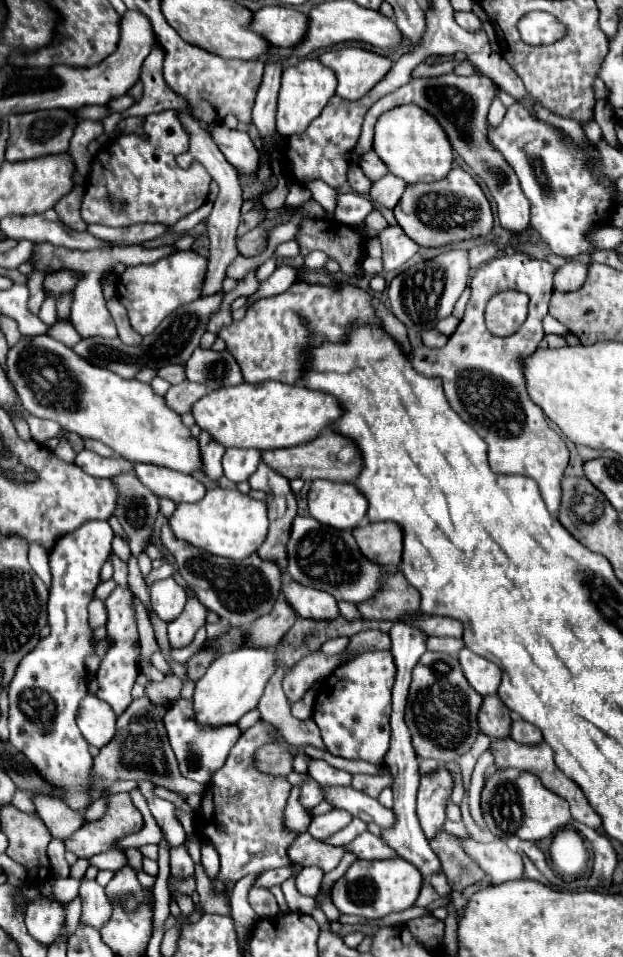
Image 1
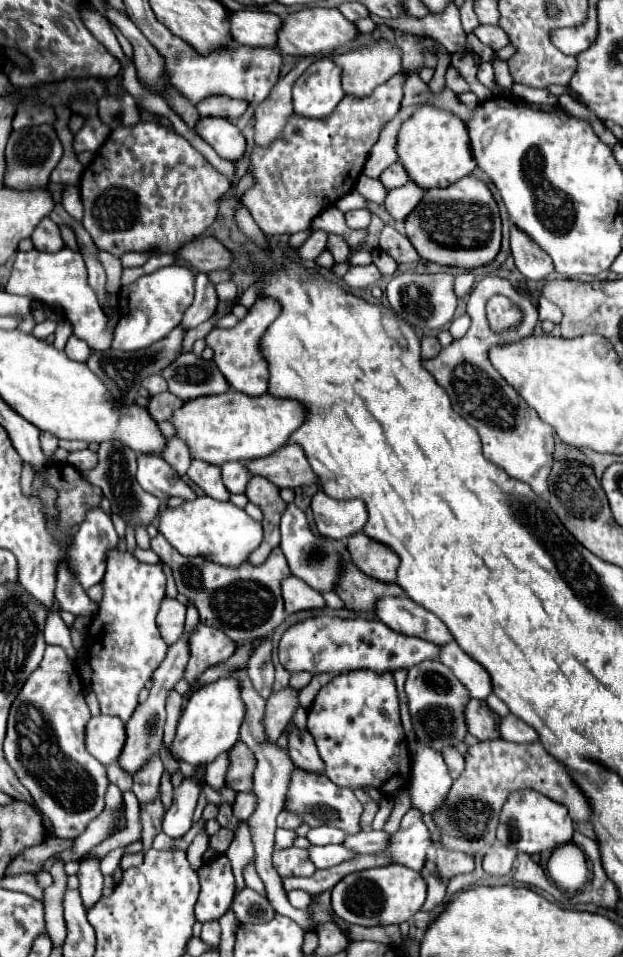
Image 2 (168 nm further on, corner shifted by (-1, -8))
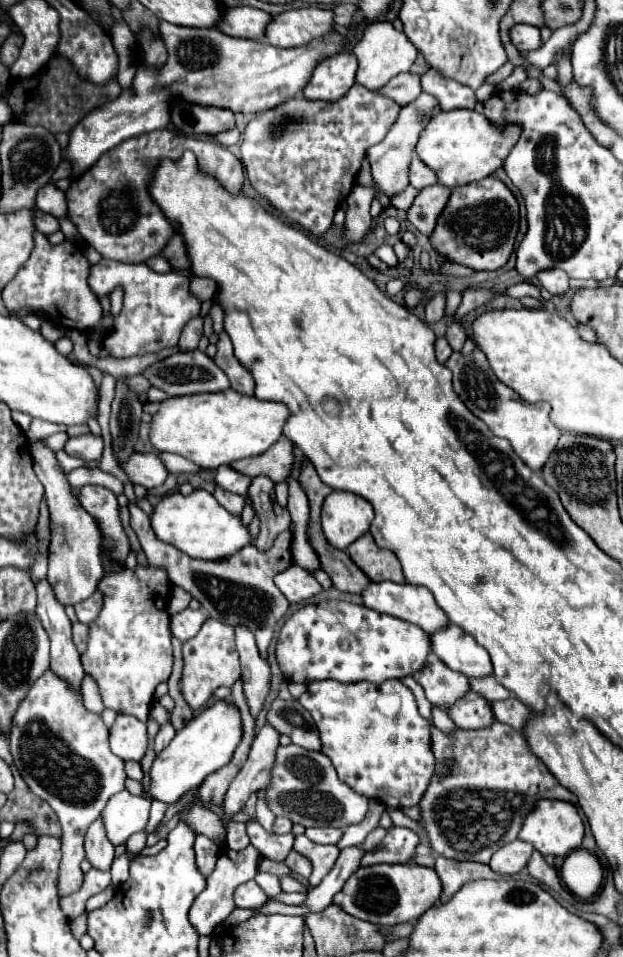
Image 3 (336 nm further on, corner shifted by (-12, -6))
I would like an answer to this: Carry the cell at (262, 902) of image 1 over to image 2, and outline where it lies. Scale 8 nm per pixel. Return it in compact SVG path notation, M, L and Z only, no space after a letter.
M243 888L235 894L231 910L235 912L235 918L241 924L243 922L267 922L275 916L275 910L271 910L271 904L267 902L267 898L263 898L263 894L251 888Z

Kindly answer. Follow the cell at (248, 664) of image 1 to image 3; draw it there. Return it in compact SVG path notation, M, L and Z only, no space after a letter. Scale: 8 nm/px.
M220 700L206 710L202 710L198 716L194 716L170 742L164 752L160 752L150 768L150 794L154 800L174 804L180 796L184 796L188 790L198 788L202 780L216 772L218 768L226 766L238 748L242 740L242 714L238 706L234 706L230 700Z

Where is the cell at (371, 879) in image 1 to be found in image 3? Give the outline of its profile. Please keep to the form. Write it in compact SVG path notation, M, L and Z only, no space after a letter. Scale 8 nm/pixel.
M376 864L358 868L358 872L354 872L350 880L346 880L338 896L334 896L334 904L360 920L378 926L396 926L420 918L438 902L440 892L442 884L432 868L420 864Z

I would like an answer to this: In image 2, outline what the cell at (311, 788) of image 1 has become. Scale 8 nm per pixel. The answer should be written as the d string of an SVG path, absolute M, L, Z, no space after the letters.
M281 812L277 816L277 828L285 828L285 830L295 830L299 826L299 818L295 818L295 814L287 814L287 812Z

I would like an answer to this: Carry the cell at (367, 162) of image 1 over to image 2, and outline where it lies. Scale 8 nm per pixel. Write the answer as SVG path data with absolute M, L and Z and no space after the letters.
M399 162L393 164L393 166L389 166L389 168L379 176L379 180L383 182L383 186L387 186L387 190L393 190L393 188L399 188L399 186L405 186L407 182L411 182L407 170L405 170L403 166L399 166Z

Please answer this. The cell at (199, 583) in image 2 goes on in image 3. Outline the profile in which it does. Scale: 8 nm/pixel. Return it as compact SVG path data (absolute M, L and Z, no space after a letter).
M128 504L130 508L130 524L142 544L142 550L148 558L150 564L162 566L170 574L170 582L184 588L192 598L196 598L202 604L202 610L206 616L222 620L224 624L238 626L246 624L250 630L258 628L274 628L288 612L290 602L282 592L278 592L278 586L274 584L274 576L292 564L292 532L282 532L274 546L266 552L256 550L254 546L246 546L244 550L232 554L230 558L224 560L200 560L200 558L190 558L182 550L174 548L172 544L160 542L158 536L154 536L154 530L150 528L150 518L136 506Z

